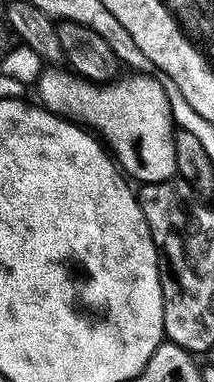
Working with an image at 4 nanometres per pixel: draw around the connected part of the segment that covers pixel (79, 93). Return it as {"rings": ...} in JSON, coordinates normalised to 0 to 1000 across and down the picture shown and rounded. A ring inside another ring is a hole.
{"rings":[[[201,183],[168,220],[173,267],[252,301],[285,301],[294,312],[444,346],[467,343],[472,366],[523,398],[556,440],[589,429],[589,401],[626,390],[626,364],[664,364],[673,385],[701,380],[701,369],[757,380],[813,374],[813,298],[734,204],[701,207],[720,202],[682,191],[607,191],[593,207],[561,202],[472,220],[308,186]]]}

